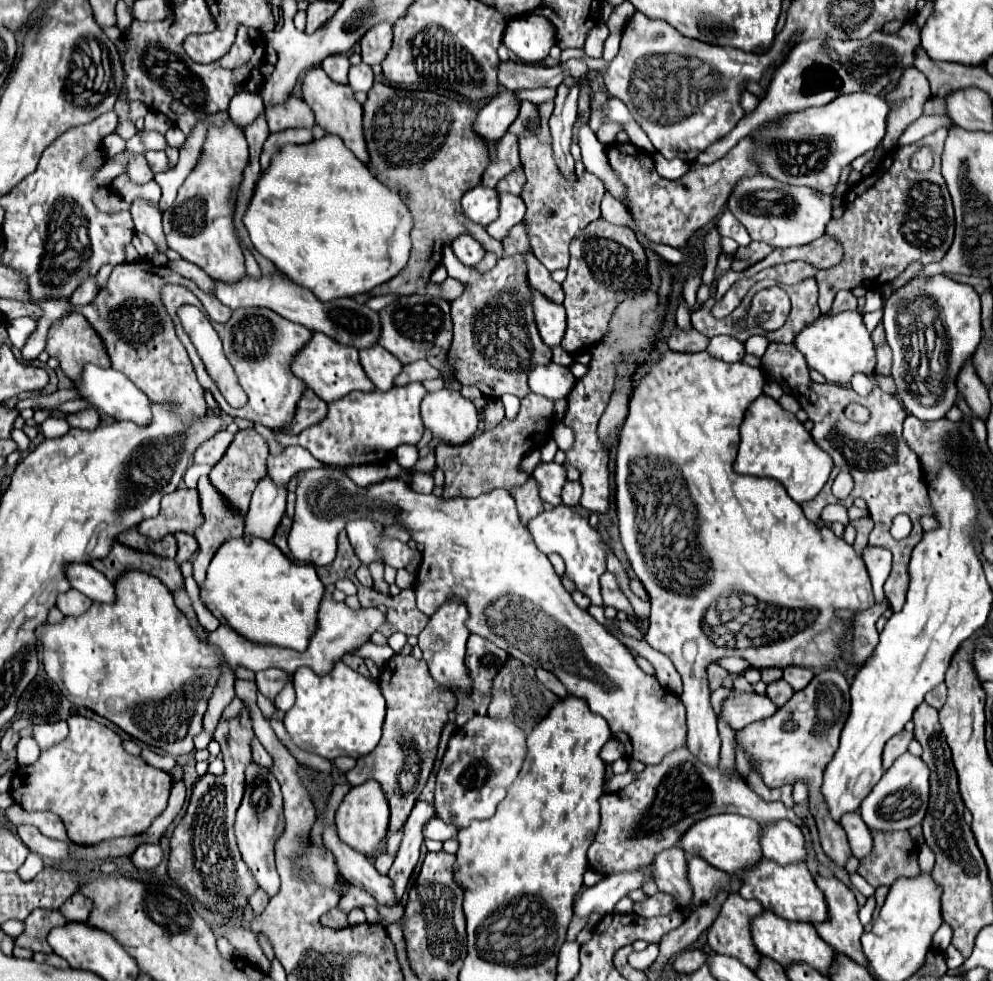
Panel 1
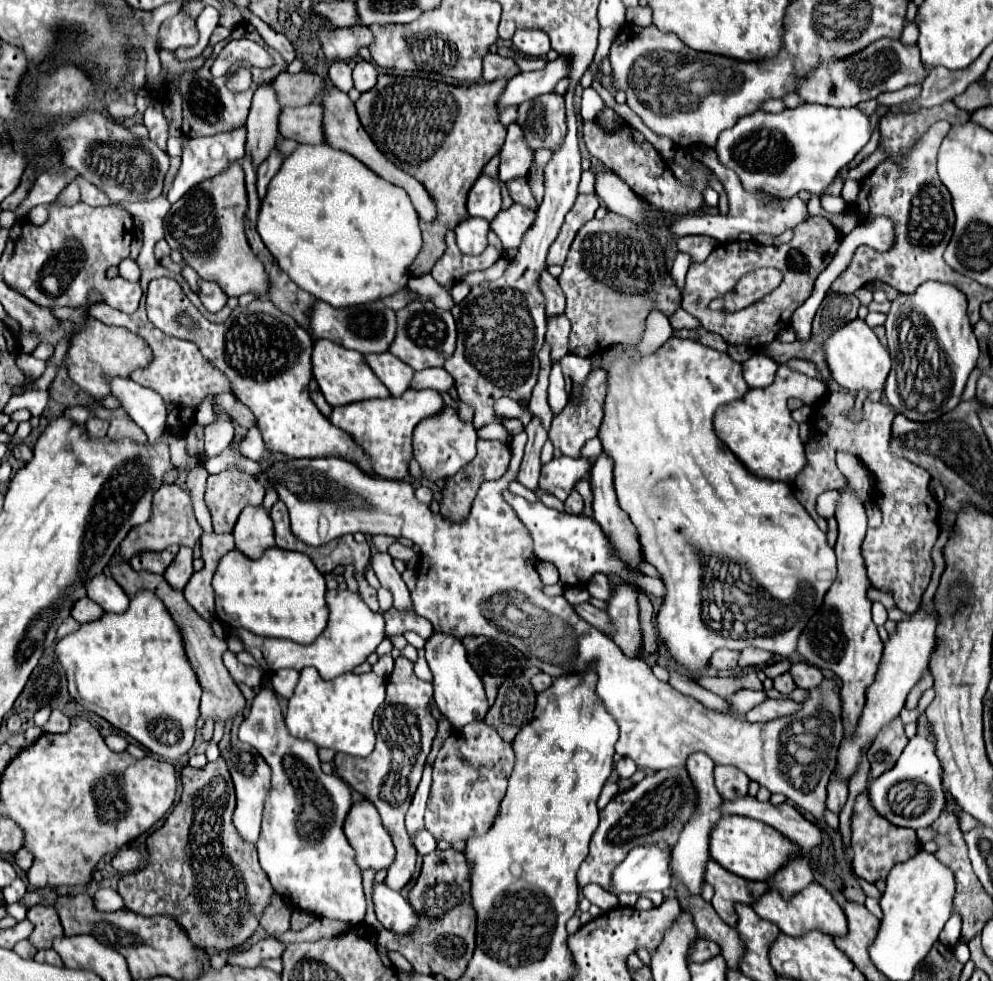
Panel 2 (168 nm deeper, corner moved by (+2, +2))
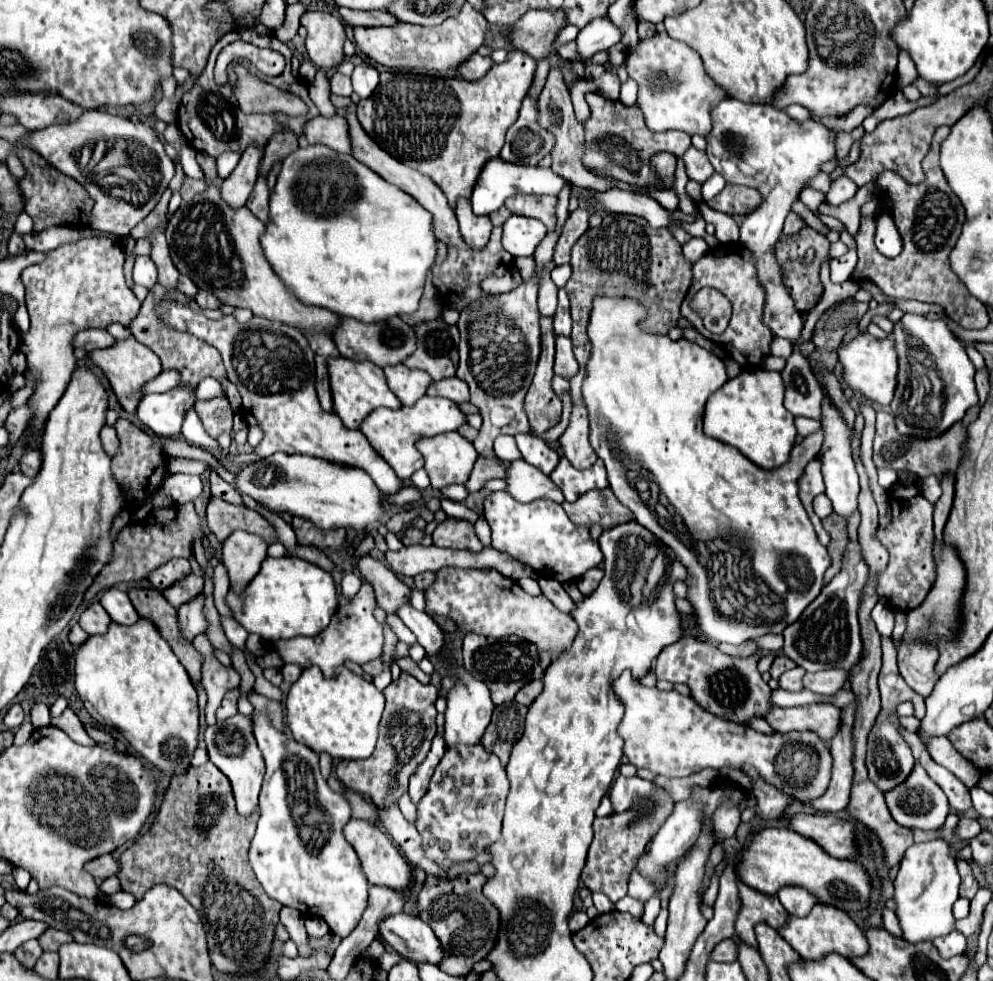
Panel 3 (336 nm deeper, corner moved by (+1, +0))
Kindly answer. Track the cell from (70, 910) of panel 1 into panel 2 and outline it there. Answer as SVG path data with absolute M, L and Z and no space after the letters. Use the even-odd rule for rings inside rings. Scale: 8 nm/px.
M101 887L97 891L97 895L93 897L93 903L99 911L119 911L119 909L123 909L123 899L113 889L103 889Z

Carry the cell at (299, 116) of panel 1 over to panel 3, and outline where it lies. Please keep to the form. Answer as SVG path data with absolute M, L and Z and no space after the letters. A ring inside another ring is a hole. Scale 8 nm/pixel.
M342 115L332 117L314 117L304 125L304 139L310 145L326 145L338 153L350 153L350 139L348 139L348 125Z

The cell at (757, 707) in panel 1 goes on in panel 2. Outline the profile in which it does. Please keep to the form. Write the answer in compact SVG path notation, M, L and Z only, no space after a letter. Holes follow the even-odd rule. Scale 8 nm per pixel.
M767 699L747 713L747 721L773 721L779 717L789 717L801 709L801 703L785 699Z

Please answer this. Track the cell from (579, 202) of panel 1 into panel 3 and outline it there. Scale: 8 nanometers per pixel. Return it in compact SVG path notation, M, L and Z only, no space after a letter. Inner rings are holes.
M578 207L576 211L570 213L564 229L562 229L562 235L556 243L556 249L554 249L554 263L556 265L564 265L570 261L570 249L572 245L578 241L578 237L588 229L588 219L592 215L592 207Z

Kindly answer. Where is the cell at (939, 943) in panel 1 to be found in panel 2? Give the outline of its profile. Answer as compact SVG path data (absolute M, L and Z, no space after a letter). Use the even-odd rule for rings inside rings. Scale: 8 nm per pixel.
M953 913L951 919L947 921L947 925L943 927L943 931L939 935L939 941L943 945L951 945L953 947L959 941L959 937L961 937L961 915Z

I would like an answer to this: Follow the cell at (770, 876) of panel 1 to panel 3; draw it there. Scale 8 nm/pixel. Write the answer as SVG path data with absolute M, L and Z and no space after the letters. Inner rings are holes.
M818 901L808 917L794 917L788 915L786 923L778 929L778 933L794 947L796 953L800 953L800 957L804 959L820 959L826 953L834 951L840 953L844 957L860 957L868 953L868 941L864 937L864 933L860 931L860 927L838 907L830 907L824 905L822 901Z

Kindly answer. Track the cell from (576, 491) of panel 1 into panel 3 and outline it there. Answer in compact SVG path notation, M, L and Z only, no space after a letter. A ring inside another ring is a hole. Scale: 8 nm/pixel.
M606 487L602 491L588 491L584 495L578 497L578 501L562 503L566 515L570 517L572 523L576 525L586 525L590 527L590 523L600 523L604 529L618 525L618 523L626 523L632 521L632 513L618 503L618 499L614 497L612 489Z

